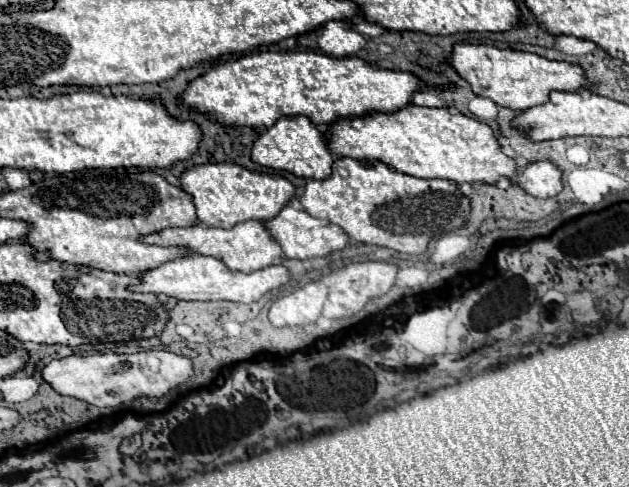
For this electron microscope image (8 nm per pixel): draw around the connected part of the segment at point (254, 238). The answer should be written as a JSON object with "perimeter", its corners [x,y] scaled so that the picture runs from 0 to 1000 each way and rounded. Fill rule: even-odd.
{"perimeter":[[[393,452],[383,460],[374,460],[370,468],[339,468],[339,464],[300,464],[300,468],[266,468],[259,476],[240,480],[227,489],[237,501],[250,505],[297,505],[304,509],[307,522],[323,522],[323,526],[342,526],[358,538],[361,550],[380,554],[380,559],[402,559],[412,550],[421,550],[440,534],[450,534],[450,513],[437,489],[431,489],[424,464],[412,452]]]}

